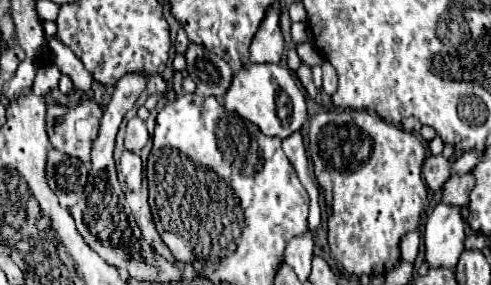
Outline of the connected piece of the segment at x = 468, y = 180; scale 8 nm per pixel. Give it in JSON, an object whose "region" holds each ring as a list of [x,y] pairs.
{"region":[[[471,173],[465,175],[453,175],[449,181],[443,185],[443,197],[441,203],[445,205],[457,205],[457,209],[465,207],[469,201],[469,193],[475,185],[475,179]]]}

